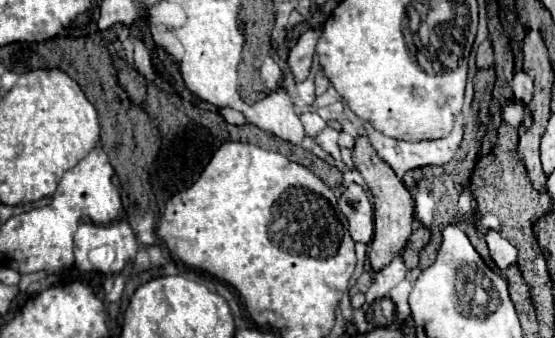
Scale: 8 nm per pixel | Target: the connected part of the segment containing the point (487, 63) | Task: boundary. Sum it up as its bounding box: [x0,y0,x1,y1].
[476,41,494,69]

